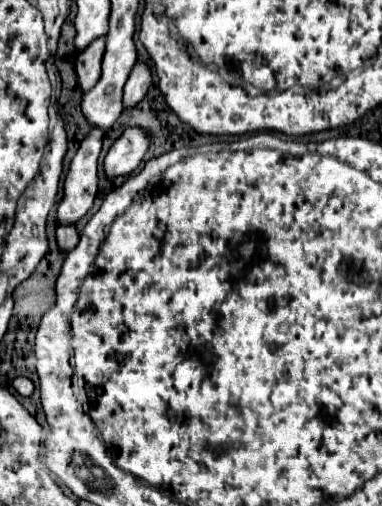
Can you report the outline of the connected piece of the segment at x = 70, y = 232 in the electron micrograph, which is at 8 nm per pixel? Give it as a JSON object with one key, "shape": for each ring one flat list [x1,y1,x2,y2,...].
{"shape":[[65,224,57,228,57,242,61,250,73,250,75,244,79,242,79,230,75,224]]}

